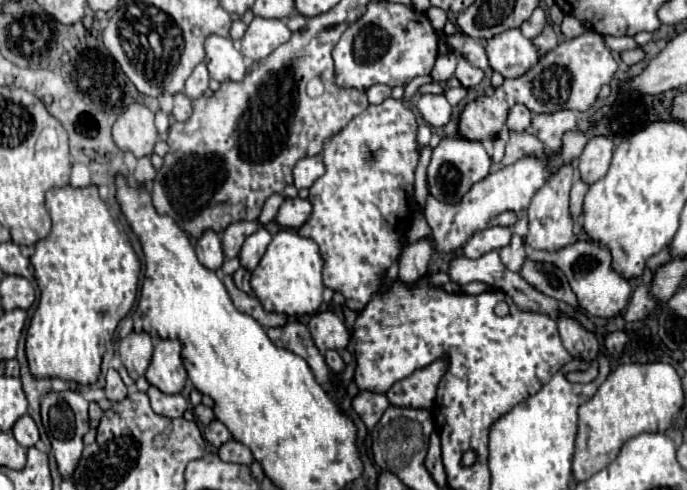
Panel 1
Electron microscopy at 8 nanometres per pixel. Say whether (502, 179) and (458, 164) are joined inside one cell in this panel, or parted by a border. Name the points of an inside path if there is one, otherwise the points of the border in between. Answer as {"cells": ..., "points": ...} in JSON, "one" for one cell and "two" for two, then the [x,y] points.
{"cells":"two","points":[[451,204],[459,203],[459,200],[462,200],[463,196],[470,191],[471,186],[479,182],[479,180],[483,180],[492,170]]}

